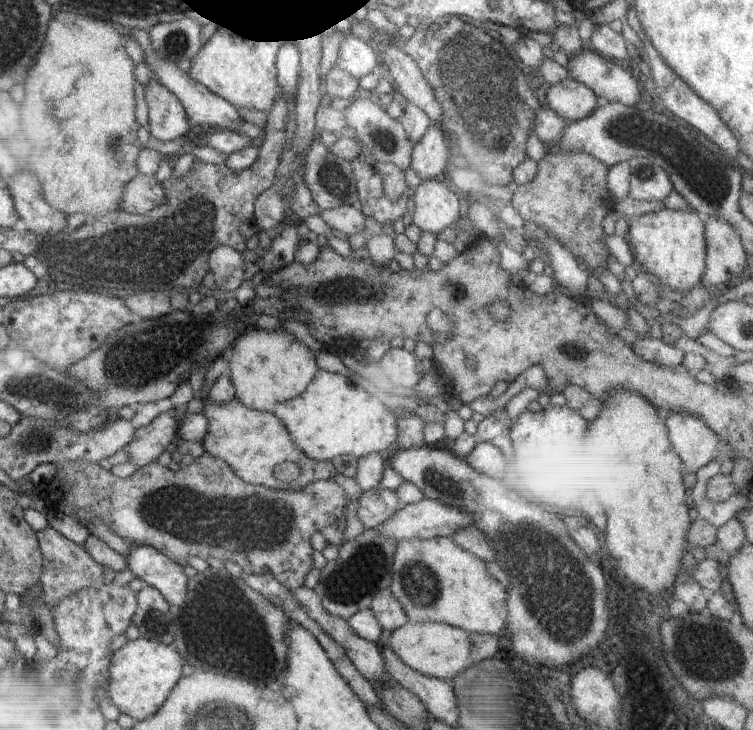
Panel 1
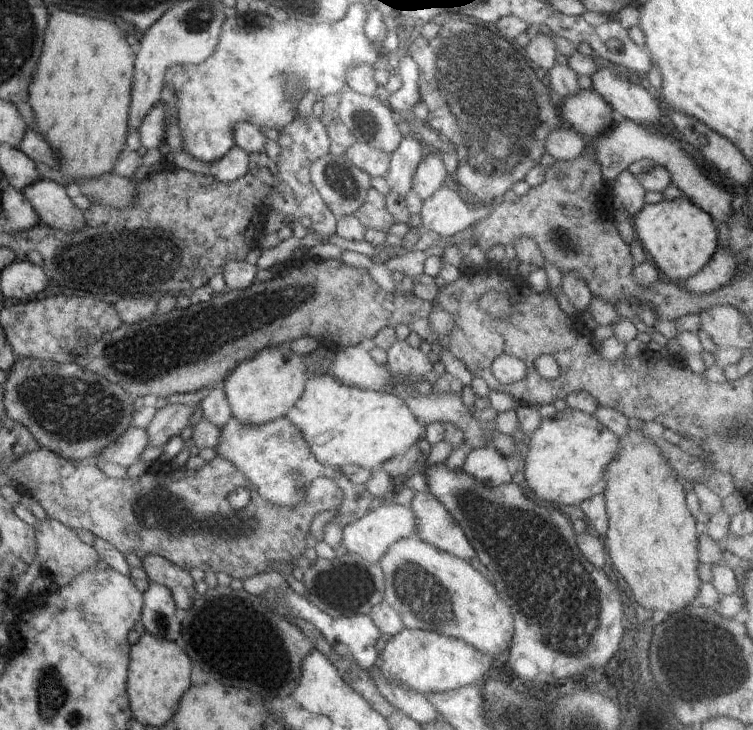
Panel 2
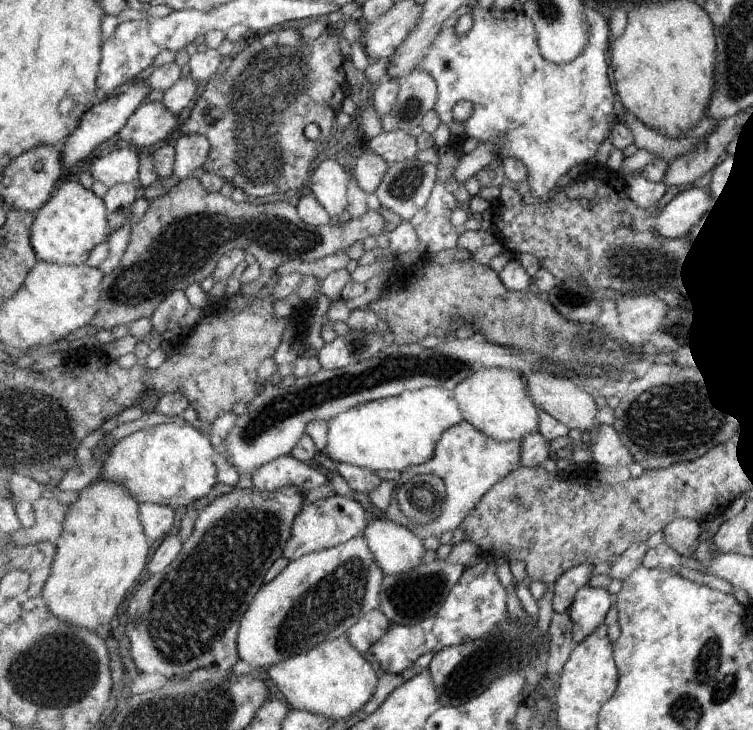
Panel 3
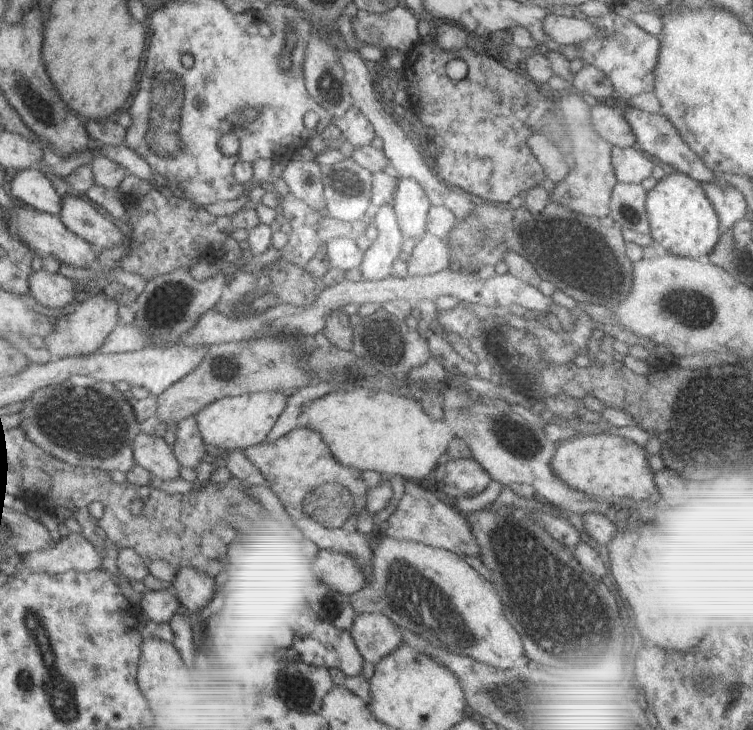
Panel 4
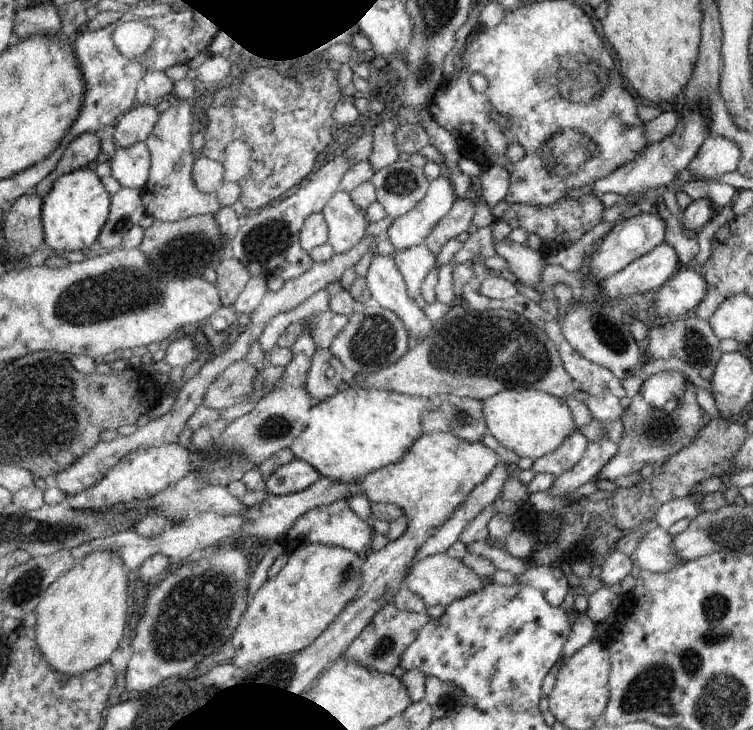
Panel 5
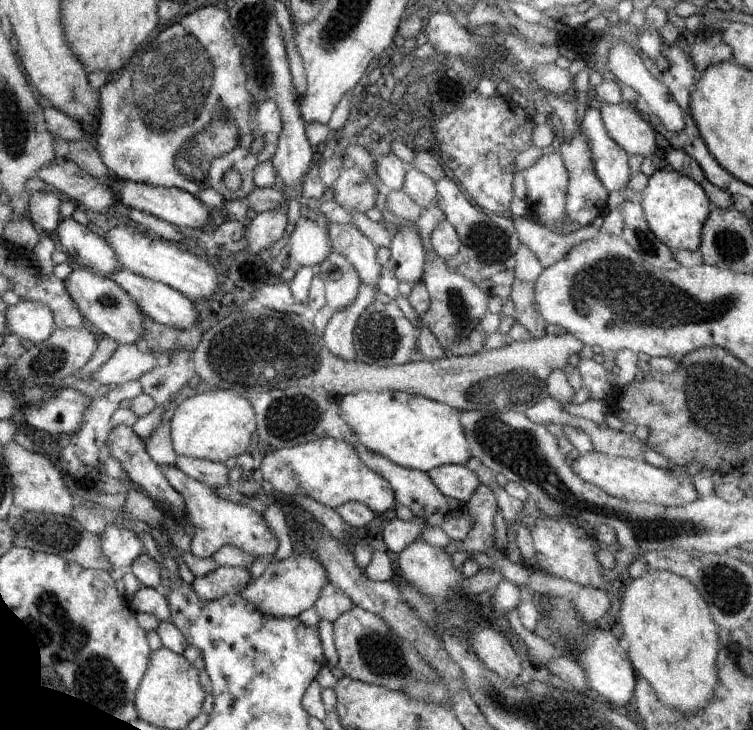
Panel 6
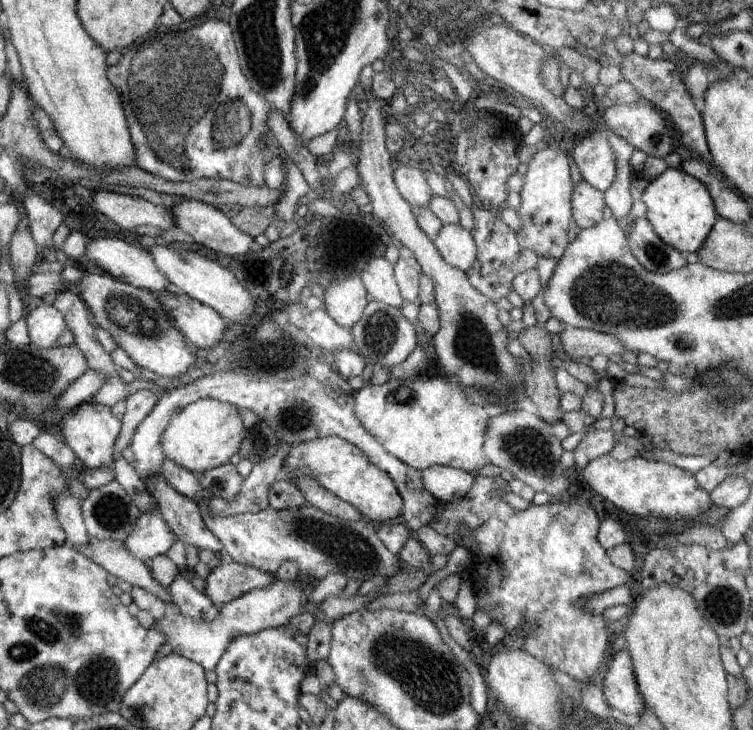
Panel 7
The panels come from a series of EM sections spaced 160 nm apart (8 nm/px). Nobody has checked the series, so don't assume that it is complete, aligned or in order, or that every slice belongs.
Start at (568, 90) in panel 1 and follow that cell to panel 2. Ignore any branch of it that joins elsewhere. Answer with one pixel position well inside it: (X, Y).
(586, 112)

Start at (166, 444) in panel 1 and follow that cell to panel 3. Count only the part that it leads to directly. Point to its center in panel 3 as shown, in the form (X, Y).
(560, 397)

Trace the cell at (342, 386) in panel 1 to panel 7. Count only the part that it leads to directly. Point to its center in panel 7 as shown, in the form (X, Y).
(427, 423)

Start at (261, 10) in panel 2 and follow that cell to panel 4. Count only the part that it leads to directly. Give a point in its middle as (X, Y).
(398, 29)

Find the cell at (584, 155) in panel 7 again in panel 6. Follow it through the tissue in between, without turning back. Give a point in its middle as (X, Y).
(610, 161)

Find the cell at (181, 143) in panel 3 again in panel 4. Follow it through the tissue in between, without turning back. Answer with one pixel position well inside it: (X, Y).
(546, 151)

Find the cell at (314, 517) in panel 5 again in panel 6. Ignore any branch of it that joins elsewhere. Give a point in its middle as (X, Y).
(398, 534)

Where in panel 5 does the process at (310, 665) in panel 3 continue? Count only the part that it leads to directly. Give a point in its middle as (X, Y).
(346, 699)

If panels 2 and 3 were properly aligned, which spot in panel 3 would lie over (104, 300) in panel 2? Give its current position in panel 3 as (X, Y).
(648, 300)

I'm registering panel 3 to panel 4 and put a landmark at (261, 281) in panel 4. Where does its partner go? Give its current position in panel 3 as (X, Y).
(491, 281)

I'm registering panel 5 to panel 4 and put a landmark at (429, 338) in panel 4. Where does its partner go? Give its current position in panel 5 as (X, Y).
(323, 338)

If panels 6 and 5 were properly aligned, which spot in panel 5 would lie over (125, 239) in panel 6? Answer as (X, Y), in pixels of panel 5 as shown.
(627, 239)

